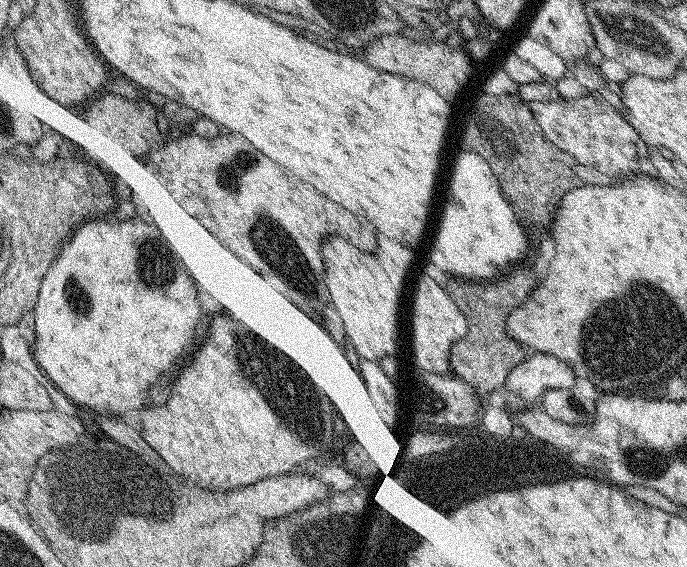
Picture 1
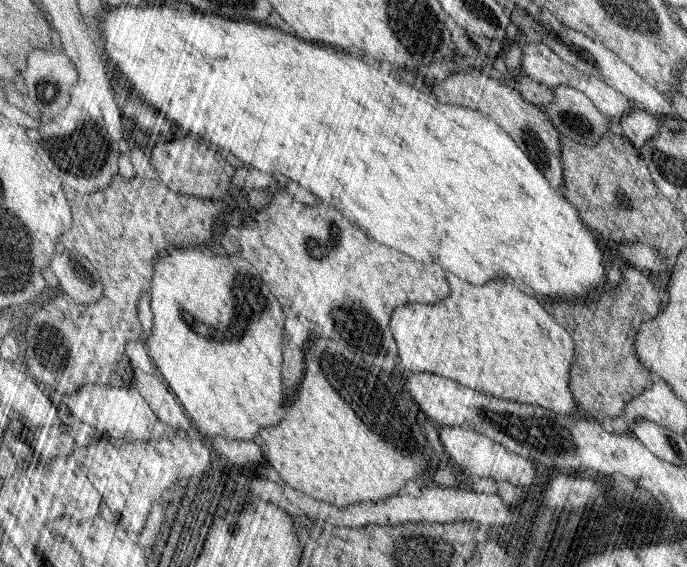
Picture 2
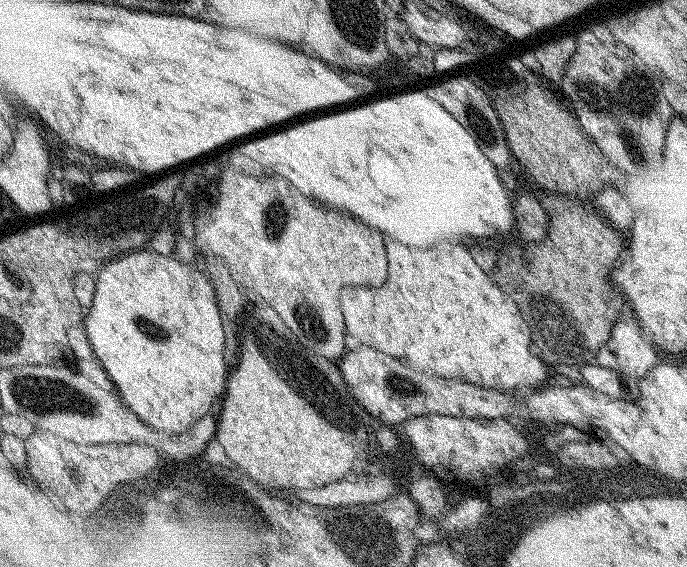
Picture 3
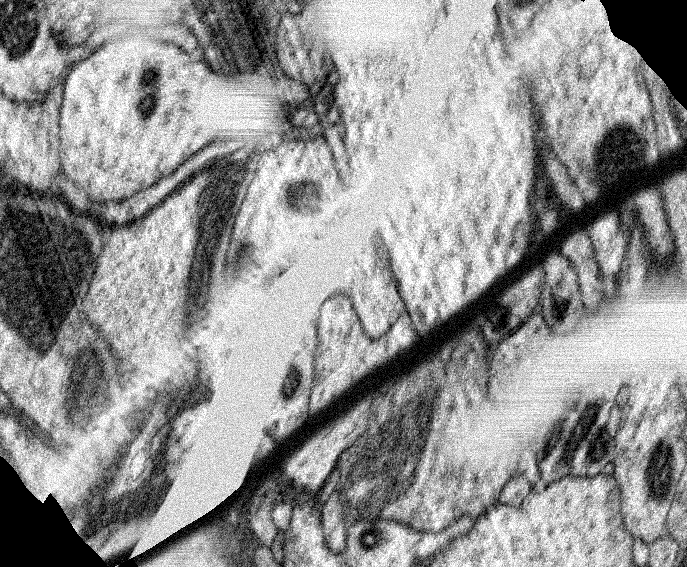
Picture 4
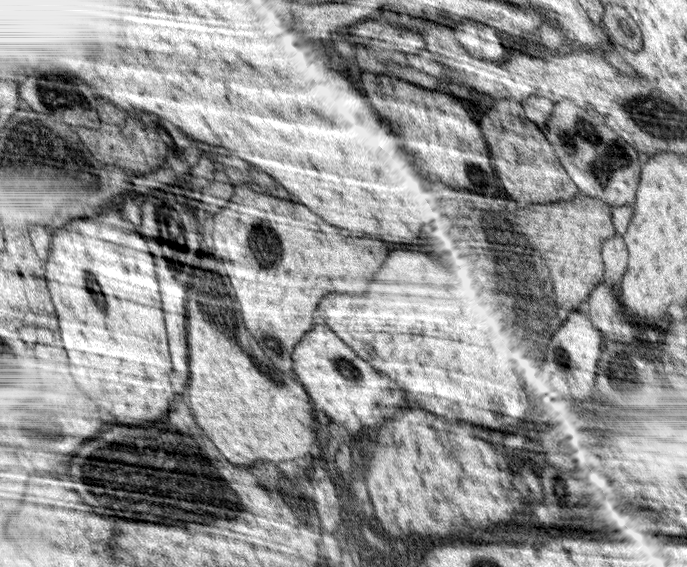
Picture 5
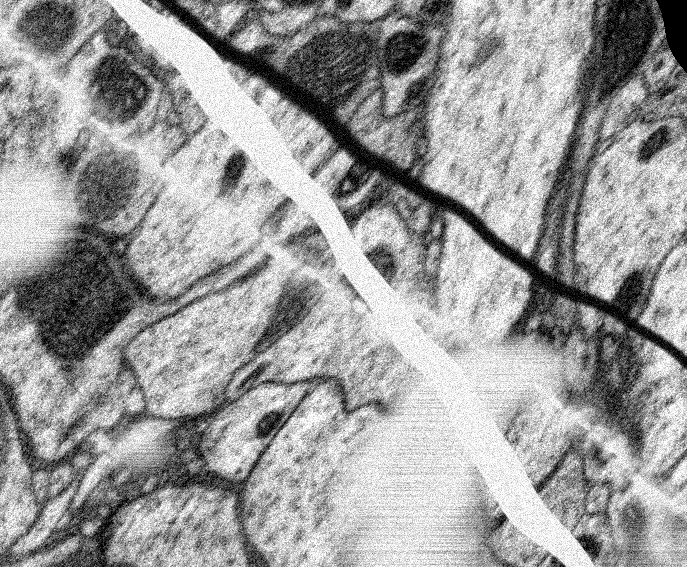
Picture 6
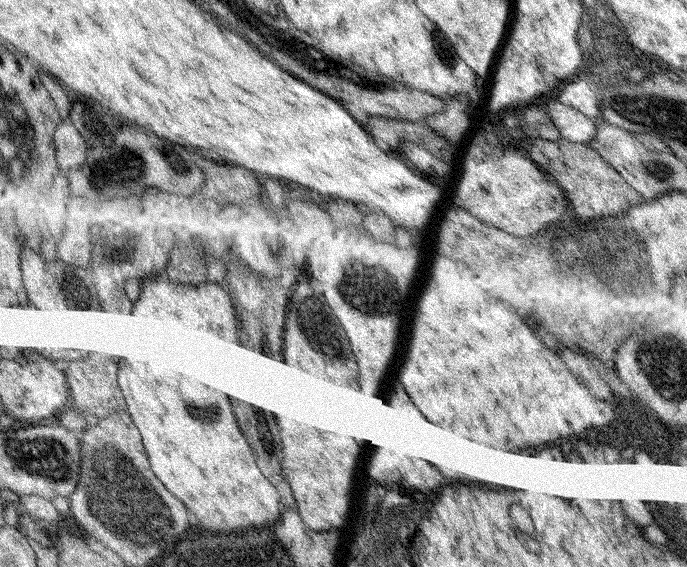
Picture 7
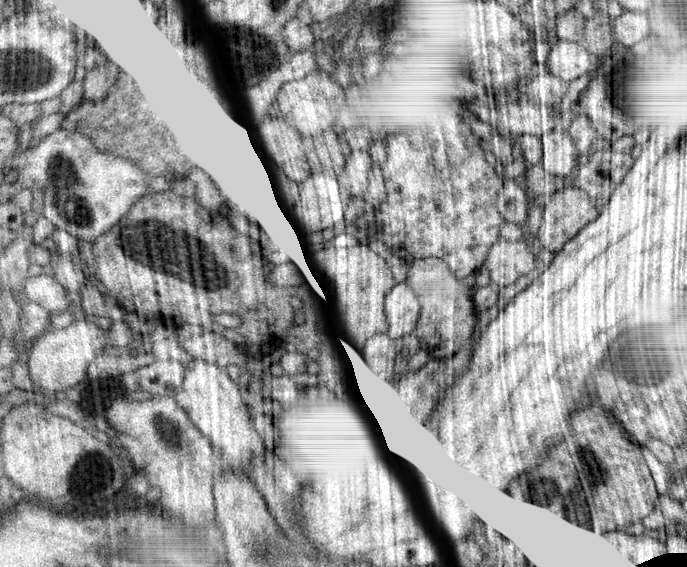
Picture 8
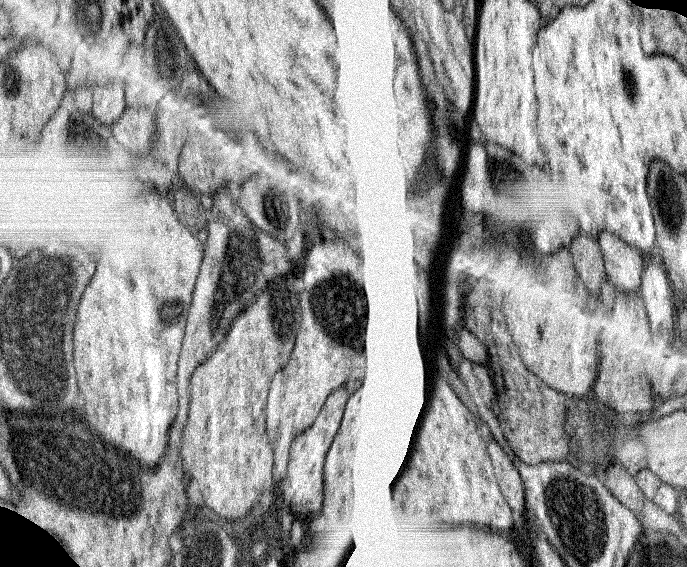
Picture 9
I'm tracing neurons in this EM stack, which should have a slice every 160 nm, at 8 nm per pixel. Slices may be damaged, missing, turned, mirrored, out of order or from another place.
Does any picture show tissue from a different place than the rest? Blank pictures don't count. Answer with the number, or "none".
8

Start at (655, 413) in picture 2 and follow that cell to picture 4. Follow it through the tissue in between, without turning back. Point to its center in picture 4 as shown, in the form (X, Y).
(378, 554)

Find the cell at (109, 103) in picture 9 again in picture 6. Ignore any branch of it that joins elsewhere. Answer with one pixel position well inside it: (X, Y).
(351, 2)

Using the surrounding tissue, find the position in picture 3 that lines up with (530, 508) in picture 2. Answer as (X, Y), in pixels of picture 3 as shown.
(483, 472)

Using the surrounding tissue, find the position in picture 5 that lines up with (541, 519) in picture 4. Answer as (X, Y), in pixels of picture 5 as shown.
(639, 225)

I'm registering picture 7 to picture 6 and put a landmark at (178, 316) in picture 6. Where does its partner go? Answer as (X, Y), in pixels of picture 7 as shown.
(285, 479)

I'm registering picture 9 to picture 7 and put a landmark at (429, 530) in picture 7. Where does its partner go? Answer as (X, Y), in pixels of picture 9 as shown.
(296, 554)

